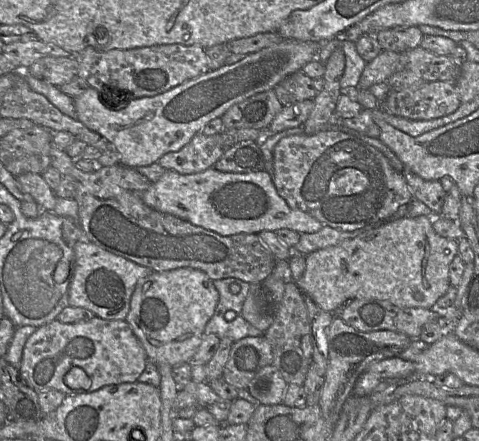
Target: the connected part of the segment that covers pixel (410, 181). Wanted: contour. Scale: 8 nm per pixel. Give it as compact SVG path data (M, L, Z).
M406 168L403 169L402 174L413 197L439 216L445 199L445 190L439 180L425 180Z

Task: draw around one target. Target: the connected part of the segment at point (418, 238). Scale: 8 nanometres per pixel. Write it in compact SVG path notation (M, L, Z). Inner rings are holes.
M406 216L399 218L388 223L383 224L382 226L367 231L355 238L345 240L344 242L330 246L327 248L319 249L314 252L311 252L305 256L305 271L303 275L295 281L298 288L309 296L321 309L326 312L335 313L339 311L346 303L359 298L366 299L377 299L381 301L387 301L392 305L397 307L416 307L416 308L436 308L436 302L441 298L451 286L449 279L449 266L458 254L458 242L456 239L450 239L440 236L435 232L432 226L432 219L429 216L417 216L410 217Z

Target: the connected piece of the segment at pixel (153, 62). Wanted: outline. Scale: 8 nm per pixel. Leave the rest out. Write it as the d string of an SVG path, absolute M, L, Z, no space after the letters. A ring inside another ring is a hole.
M173 43L106 52L88 46L70 55L73 55L77 62L77 75L98 91L101 101L104 99L104 93L115 93L116 101L112 102L123 103L121 107L130 99L162 94L210 71L205 49L199 45Z

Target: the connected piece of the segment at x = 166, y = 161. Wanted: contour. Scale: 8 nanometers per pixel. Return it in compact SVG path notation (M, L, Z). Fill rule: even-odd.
M199 133L179 151L164 154L158 163L166 170L174 170L180 174L198 173L213 168L230 147L223 143L220 133Z

